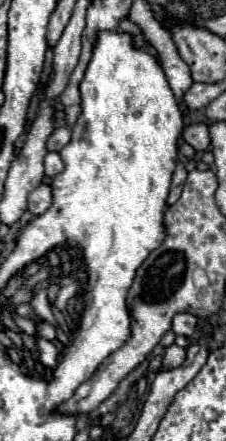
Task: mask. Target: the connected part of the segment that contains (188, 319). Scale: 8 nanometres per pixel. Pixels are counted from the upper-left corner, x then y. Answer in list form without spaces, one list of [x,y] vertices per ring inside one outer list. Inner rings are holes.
[[[180,313],[180,315],[176,315],[174,321],[172,321],[172,331],[174,331],[176,335],[190,337],[190,335],[194,335],[196,327],[198,327],[198,319],[196,319],[194,315],[190,315],[190,313]]]

